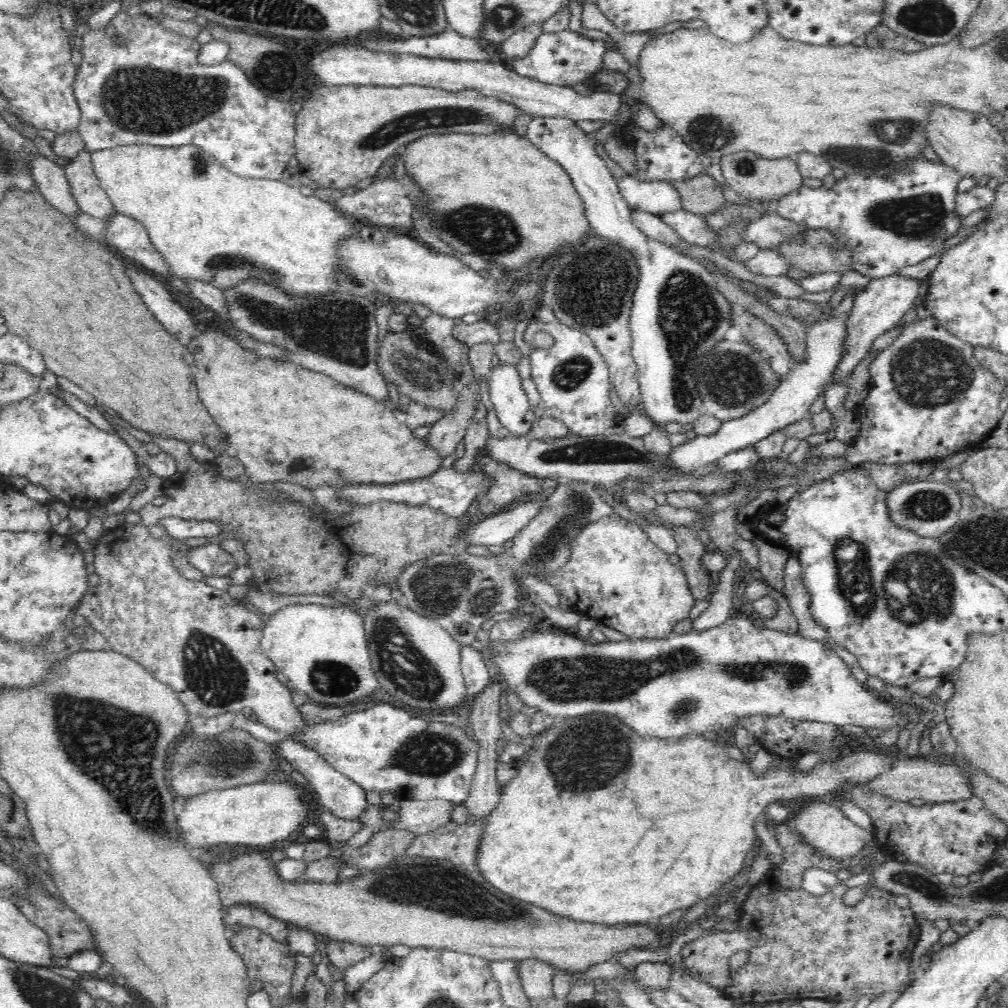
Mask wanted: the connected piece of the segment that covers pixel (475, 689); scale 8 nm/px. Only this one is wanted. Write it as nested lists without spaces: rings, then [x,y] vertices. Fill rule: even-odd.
[[[462,645],[461,649],[460,666],[467,686],[467,698],[474,700],[480,692],[486,690],[486,686],[492,682],[493,678],[487,671],[487,667],[482,662],[481,654],[479,654],[474,645]]]

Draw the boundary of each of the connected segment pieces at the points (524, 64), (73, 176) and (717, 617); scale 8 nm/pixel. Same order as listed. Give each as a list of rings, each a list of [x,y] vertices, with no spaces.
[[[570,29],[552,33],[543,32],[538,36],[532,52],[526,58],[512,62],[512,66],[518,74],[546,84],[566,87],[584,84],[591,87],[589,82],[592,76],[606,70],[604,54],[606,48],[602,40],[592,40]]]
[[[82,150],[76,158],[69,160],[63,170],[80,210],[99,220],[106,229],[110,224],[110,218],[116,216],[117,210],[94,172],[91,151]]]
[[[732,551],[729,554],[726,568],[719,574],[720,579],[714,579],[710,606],[697,618],[692,620],[691,630],[708,630],[724,624],[728,618],[734,615],[736,609],[736,570],[740,564],[740,553]]]

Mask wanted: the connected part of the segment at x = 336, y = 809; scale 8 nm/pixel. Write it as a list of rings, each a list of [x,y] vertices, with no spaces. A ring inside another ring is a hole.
[[[287,737],[276,744],[274,748],[294,769],[298,769],[305,776],[312,788],[312,792],[317,796],[316,801],[318,804],[330,810],[330,813],[336,818],[346,821],[360,821],[360,816],[366,814],[366,810],[368,810],[366,791],[359,784],[338,772],[316,750],[303,746],[303,743]]]

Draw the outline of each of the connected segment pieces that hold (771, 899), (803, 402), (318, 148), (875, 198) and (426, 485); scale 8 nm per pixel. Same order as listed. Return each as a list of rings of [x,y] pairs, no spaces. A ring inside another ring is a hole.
[[[789,820],[780,823],[773,822],[770,823],[768,827],[771,835],[776,838],[778,846],[782,848],[782,858],[784,858],[784,860],[771,868],[766,876],[764,876],[758,884],[754,884],[750,889],[744,904],[738,908],[738,910],[740,910],[736,922],[738,930],[732,930],[732,932],[729,932],[726,929],[720,930],[719,932],[714,931],[710,936],[702,936],[702,938],[686,943],[680,952],[683,963],[691,969],[700,980],[703,980],[706,984],[710,984],[712,988],[717,988],[720,992],[723,992],[726,997],[731,999],[740,998],[742,1002],[751,1003],[752,1005],[762,1004],[764,1006],[770,1002],[780,1003],[782,1000],[790,999],[826,999],[828,1002],[833,1003],[845,1000],[854,1000],[854,1002],[856,1002],[857,998],[864,993],[870,995],[871,999],[875,1000],[881,992],[899,989],[909,976],[910,972],[908,971],[908,968],[911,963],[911,956],[921,935],[920,923],[918,923],[915,912],[911,908],[898,907],[896,901],[894,901],[894,894],[878,886],[868,885],[863,892],[863,897],[854,905],[846,905],[843,900],[846,892],[849,890],[848,886],[843,882],[836,883],[834,888],[831,888],[826,894],[820,896],[814,896],[809,892],[806,892],[806,890],[801,887],[802,872],[804,872],[806,868],[822,868],[835,875],[838,870],[845,868],[847,863],[832,857],[819,856],[817,851],[812,848],[810,844],[803,841],[801,834],[790,826]],[[744,950],[750,952],[746,964],[742,964],[740,968],[732,968],[728,958]]]
[[[845,295],[838,304],[836,316],[833,320],[810,325],[807,332],[807,356],[798,366],[792,368],[784,378],[773,398],[768,400],[761,408],[758,408],[742,418],[723,421],[720,430],[716,434],[702,436],[696,435],[684,444],[676,446],[668,454],[669,466],[677,468],[679,472],[690,474],[694,470],[704,469],[709,463],[719,461],[728,453],[754,446],[760,440],[764,440],[776,431],[782,431],[785,426],[798,422],[807,416],[811,405],[825,392],[831,382],[831,376],[836,370],[836,364],[844,352],[844,338],[846,338],[846,322],[853,308],[854,295]]]
[[[343,84],[343,85],[324,85],[316,86],[316,92],[306,98],[303,101],[303,106],[296,113],[296,138],[295,138],[295,157],[297,158],[300,166],[300,170],[303,176],[308,176],[310,180],[313,180],[318,184],[319,187],[332,188],[338,190],[344,190],[348,187],[354,187],[363,178],[372,178],[376,171],[382,166],[382,162],[391,156],[396,150],[401,150],[409,142],[422,138],[422,136],[430,135],[448,135],[450,133],[490,133],[498,131],[508,131],[510,133],[513,130],[515,120],[519,114],[516,107],[511,106],[506,102],[502,102],[496,98],[487,98],[479,92],[475,91],[460,91],[460,92],[449,92],[442,90],[441,88],[434,87],[422,87],[418,85],[404,85],[401,87],[387,87],[387,86],[358,86],[355,84]]]
[[[923,155],[918,160],[912,160],[904,172],[896,172],[896,174],[890,174],[886,178],[882,178],[881,176],[868,176],[866,178],[865,176],[858,176],[857,174],[848,174],[843,180],[837,182],[833,188],[808,188],[803,185],[802,188],[798,188],[798,190],[790,192],[785,198],[780,199],[780,202],[776,204],[776,210],[780,216],[792,219],[794,222],[798,222],[798,224],[809,226],[810,229],[828,229],[836,237],[836,240],[849,252],[851,256],[851,268],[856,272],[869,276],[870,280],[878,279],[884,276],[890,276],[897,273],[900,268],[917,264],[936,254],[943,254],[946,251],[943,246],[945,241],[954,236],[962,228],[962,220],[958,220],[954,214],[955,196],[958,193],[957,184],[960,180],[959,174],[953,168],[945,166],[942,161],[933,162]]]
[[[211,330],[199,332],[197,338],[188,342],[188,348],[194,354],[194,360],[198,360],[196,376],[198,376],[200,398],[206,404],[208,412],[214,416],[214,420],[220,424],[222,432],[226,432],[230,442],[238,448],[238,460],[242,460],[245,474],[252,482],[277,482],[279,484],[292,482],[292,484],[299,484],[312,490],[318,485],[325,484],[337,488],[338,498],[352,497],[352,501],[358,501],[358,503],[371,503],[375,500],[406,501],[411,505],[426,505],[442,509],[442,512],[461,519],[462,514],[466,514],[470,510],[470,506],[476,502],[478,496],[488,492],[494,486],[494,476],[486,474],[484,470],[479,470],[476,466],[468,472],[456,472],[454,468],[442,468],[440,464],[444,462],[445,458],[428,443],[427,437],[414,436],[414,429],[406,424],[403,416],[399,417],[399,414],[394,413],[390,406],[383,405],[354,388],[339,384],[330,376],[299,367],[295,363],[282,363],[282,361],[270,361],[270,359],[258,360],[256,357],[252,357],[248,351],[242,350],[242,347],[230,336],[226,337],[221,332]]]

